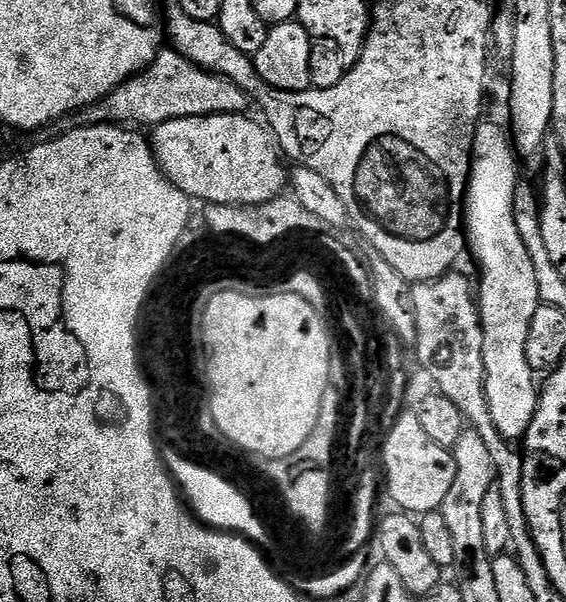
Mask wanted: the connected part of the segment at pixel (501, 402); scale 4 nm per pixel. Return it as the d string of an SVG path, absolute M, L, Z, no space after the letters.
M480 121L471 145L471 176L467 179L465 195L465 242L469 247L469 254L471 250L476 264L479 265L477 305L479 327L483 330L483 392L487 397L489 416L493 418L493 424L503 438L519 440L535 419L535 408L539 404L537 382L535 386L531 379L531 365L529 360L525 360L525 340L529 340L529 324L533 324L533 312L537 312L541 303L533 260L529 260L525 240L521 240L521 232L517 232L515 193L520 190L521 182L520 163L517 161L513 139L506 125L498 126L495 122L487 121Z

